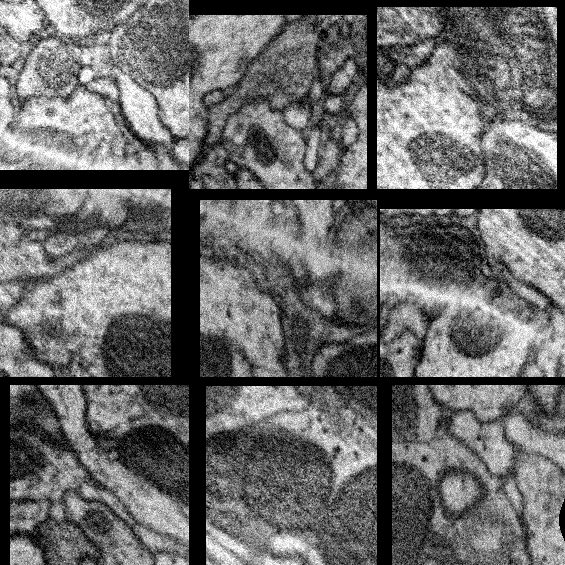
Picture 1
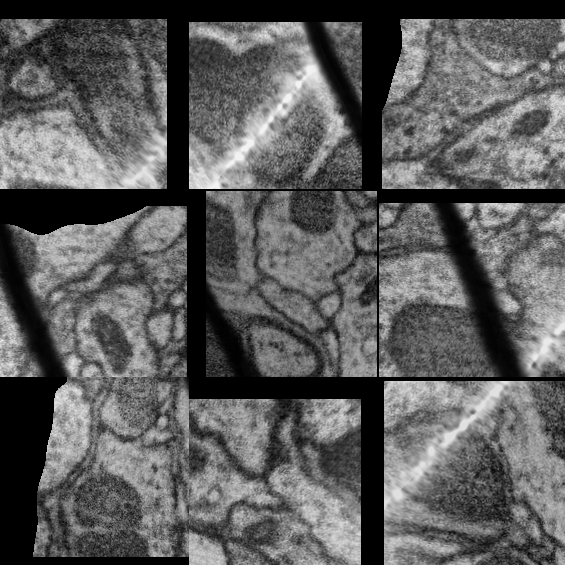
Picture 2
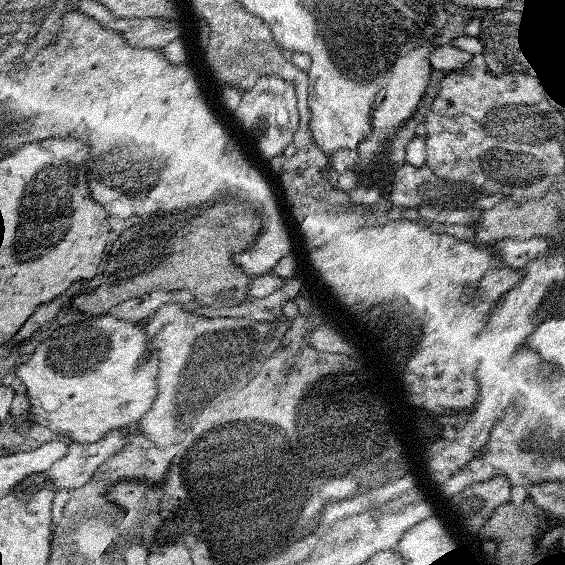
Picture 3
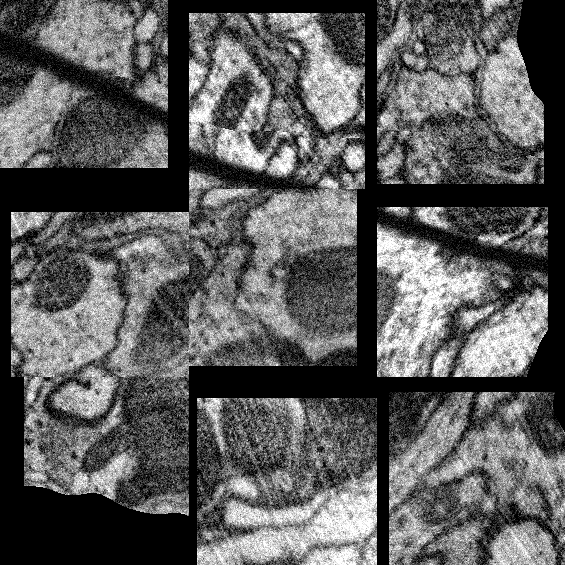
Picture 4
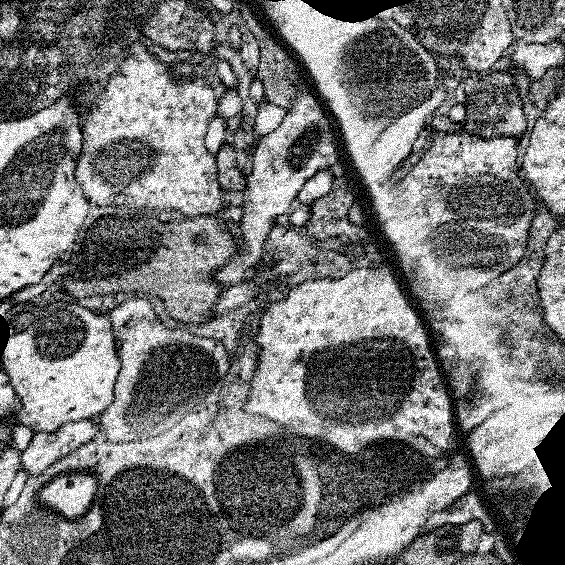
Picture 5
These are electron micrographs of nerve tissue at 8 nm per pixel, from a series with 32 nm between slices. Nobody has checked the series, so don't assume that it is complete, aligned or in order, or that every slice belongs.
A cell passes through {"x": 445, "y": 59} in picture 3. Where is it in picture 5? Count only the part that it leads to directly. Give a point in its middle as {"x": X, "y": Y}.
{"x": 439, "y": 124}

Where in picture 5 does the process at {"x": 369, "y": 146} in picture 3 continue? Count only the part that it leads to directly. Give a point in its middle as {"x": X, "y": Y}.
{"x": 392, "y": 147}

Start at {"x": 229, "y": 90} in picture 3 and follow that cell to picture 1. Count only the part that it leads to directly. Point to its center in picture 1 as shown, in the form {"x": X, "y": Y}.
{"x": 298, "y": 113}

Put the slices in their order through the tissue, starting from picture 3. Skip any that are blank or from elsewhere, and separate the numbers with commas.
3, 1, 5, 4, 2

